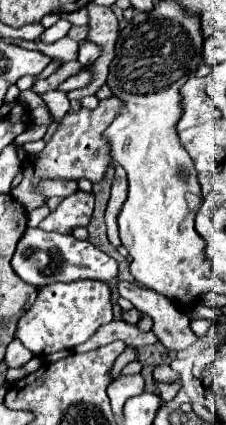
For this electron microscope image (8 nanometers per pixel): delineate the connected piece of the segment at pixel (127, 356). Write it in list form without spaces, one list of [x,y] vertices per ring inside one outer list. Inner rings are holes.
[[[126,348],[126,350],[116,358],[116,362],[114,362],[112,370],[110,370],[110,378],[112,378],[112,380],[118,378],[120,372],[122,372],[122,368],[124,368],[128,362],[132,362],[132,360],[136,360],[136,352],[134,352],[132,348]]]

